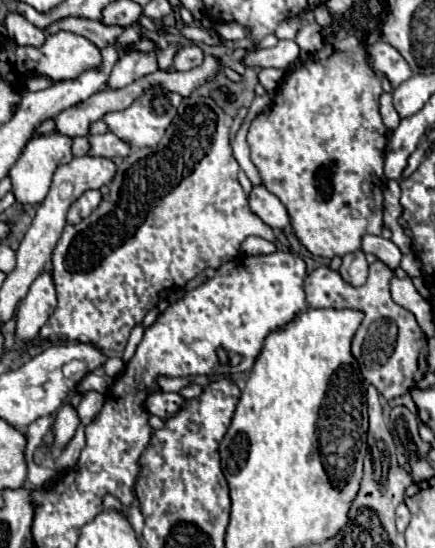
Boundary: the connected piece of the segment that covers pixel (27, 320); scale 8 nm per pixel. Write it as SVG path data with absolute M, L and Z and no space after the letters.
M43 271L41 277L37 277L27 293L27 297L19 305L17 313L17 339L19 341L31 341L37 337L39 329L47 323L49 315L53 313L57 305L55 287L51 283L51 273Z

